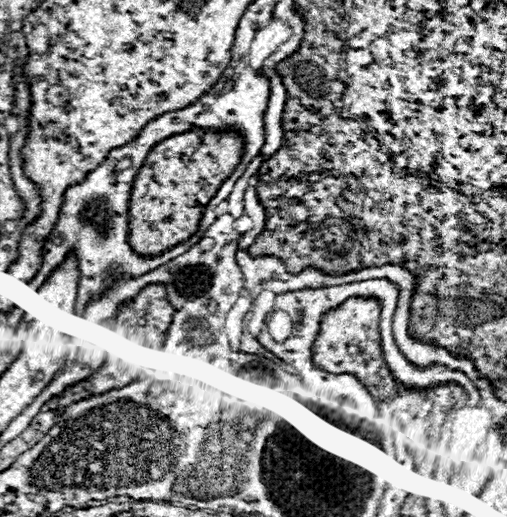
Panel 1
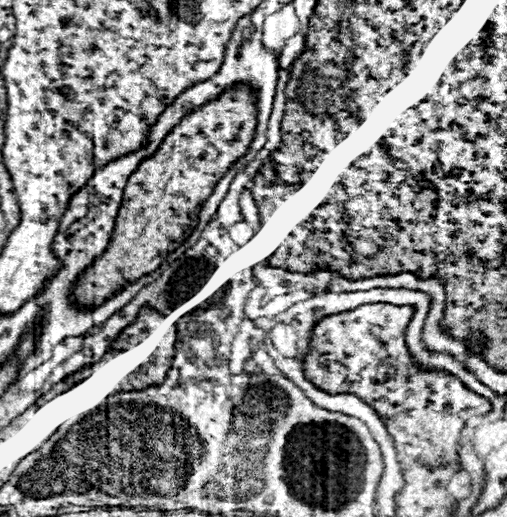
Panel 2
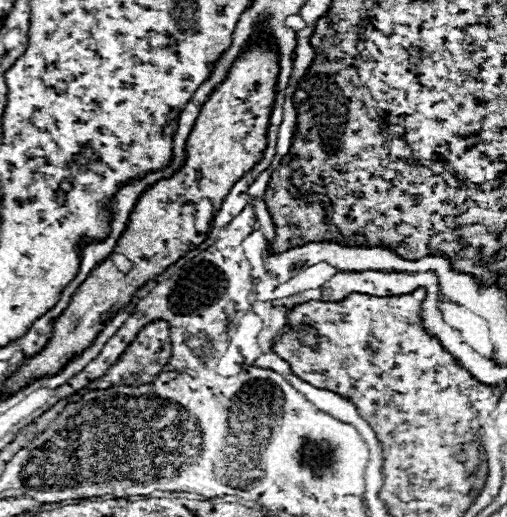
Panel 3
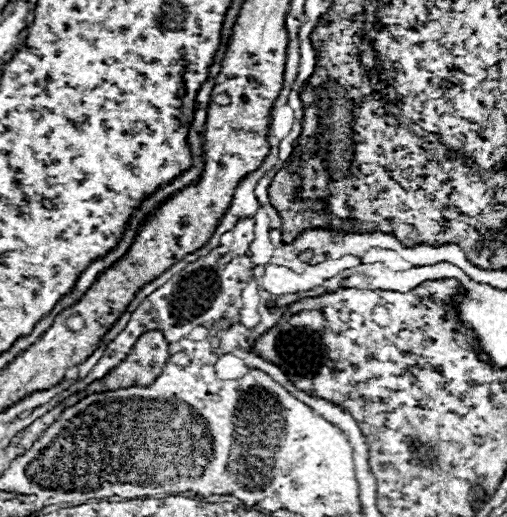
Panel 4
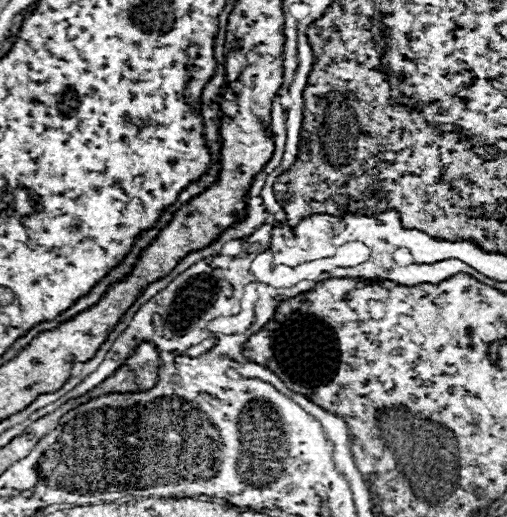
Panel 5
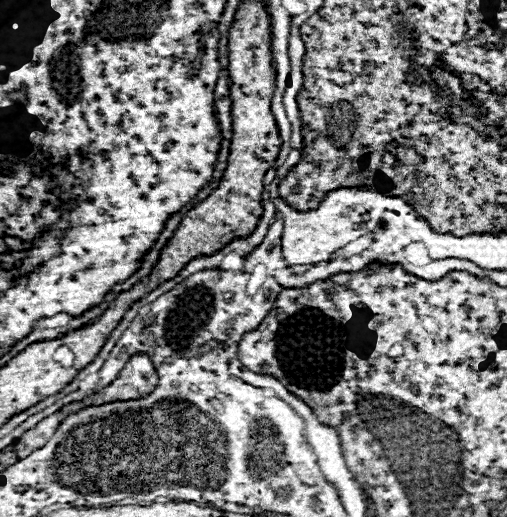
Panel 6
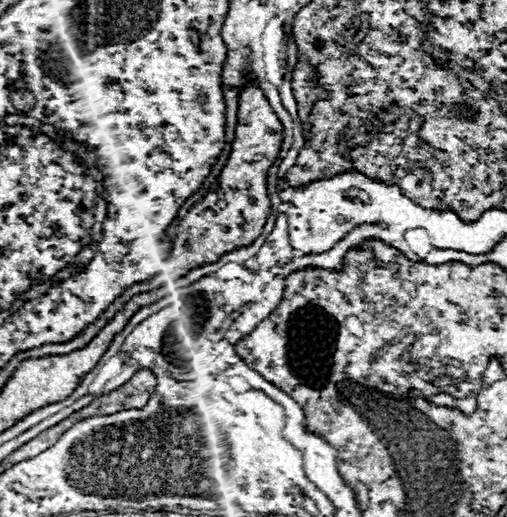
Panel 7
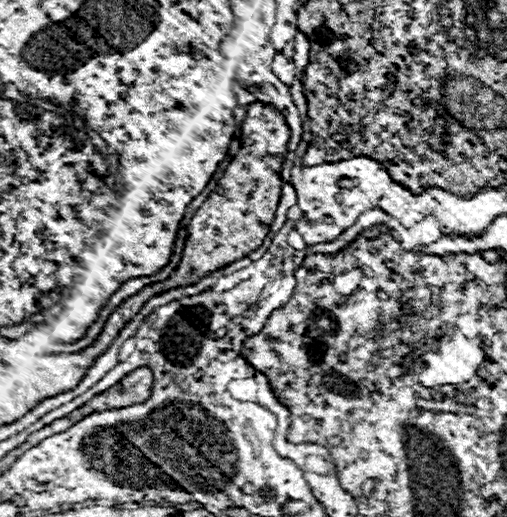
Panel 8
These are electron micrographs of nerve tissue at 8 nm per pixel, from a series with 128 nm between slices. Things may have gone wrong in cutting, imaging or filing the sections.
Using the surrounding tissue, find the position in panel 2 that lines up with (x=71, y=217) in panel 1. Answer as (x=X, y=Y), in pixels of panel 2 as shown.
(x=67, y=222)

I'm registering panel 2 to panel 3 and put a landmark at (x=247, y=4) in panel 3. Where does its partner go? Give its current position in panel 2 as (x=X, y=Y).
(x=243, y=0)

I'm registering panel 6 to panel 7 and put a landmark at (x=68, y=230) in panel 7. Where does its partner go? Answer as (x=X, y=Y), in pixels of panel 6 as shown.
(x=66, y=225)

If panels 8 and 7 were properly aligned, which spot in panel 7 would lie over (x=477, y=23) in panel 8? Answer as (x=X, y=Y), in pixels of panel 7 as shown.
(x=472, y=24)

